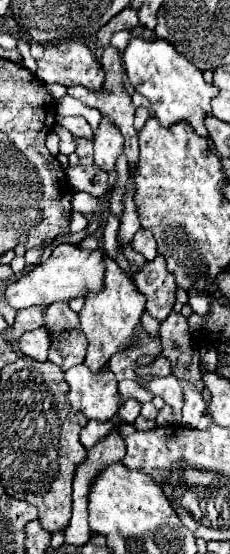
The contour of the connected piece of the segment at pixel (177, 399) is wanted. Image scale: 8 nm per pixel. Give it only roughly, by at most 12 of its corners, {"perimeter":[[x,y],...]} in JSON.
{"perimeter":[[155,376],[147,390],[161,396],[181,422],[183,388],[175,376]]}

